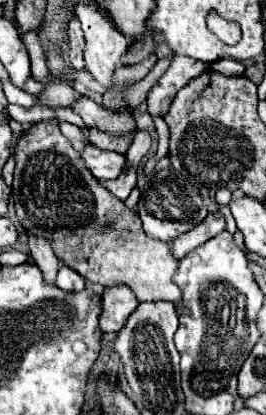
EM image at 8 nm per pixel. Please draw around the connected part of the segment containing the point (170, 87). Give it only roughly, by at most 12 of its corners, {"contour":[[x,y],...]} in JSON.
{"contour":[[175,56],[147,94],[151,116],[163,116],[173,96],[207,64]]}

